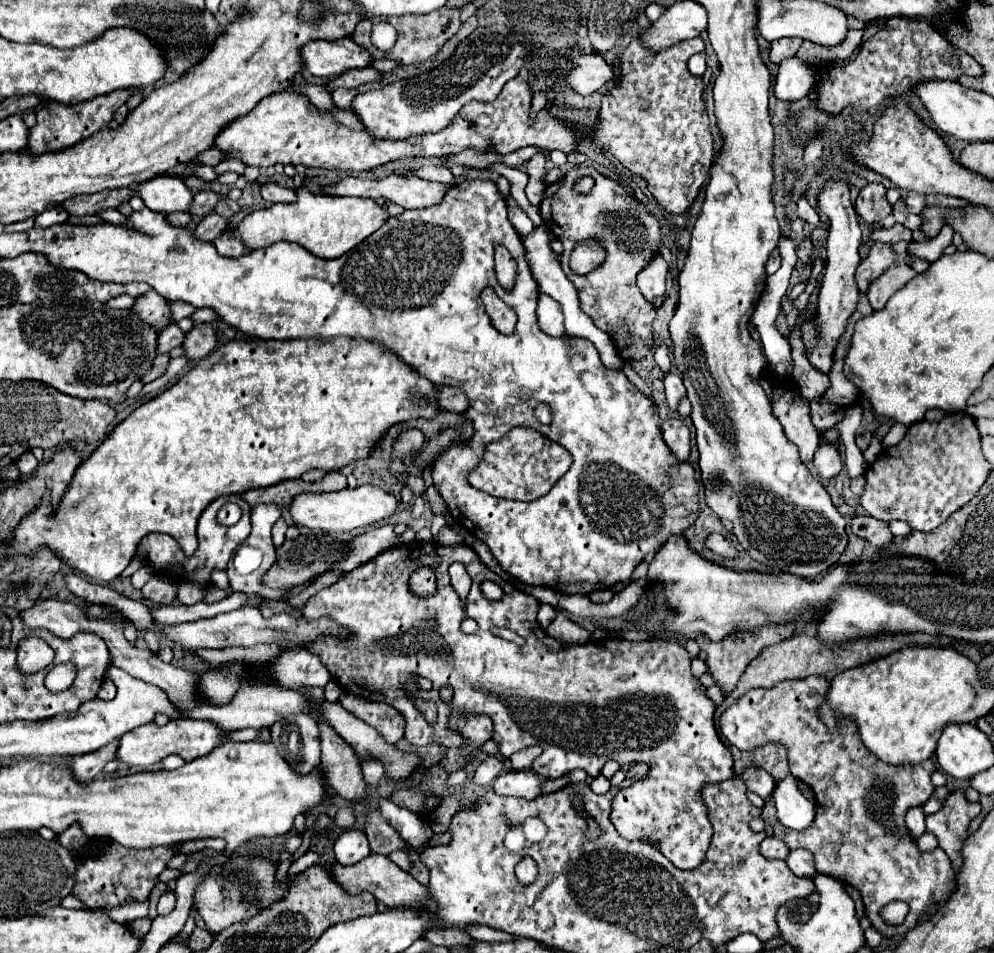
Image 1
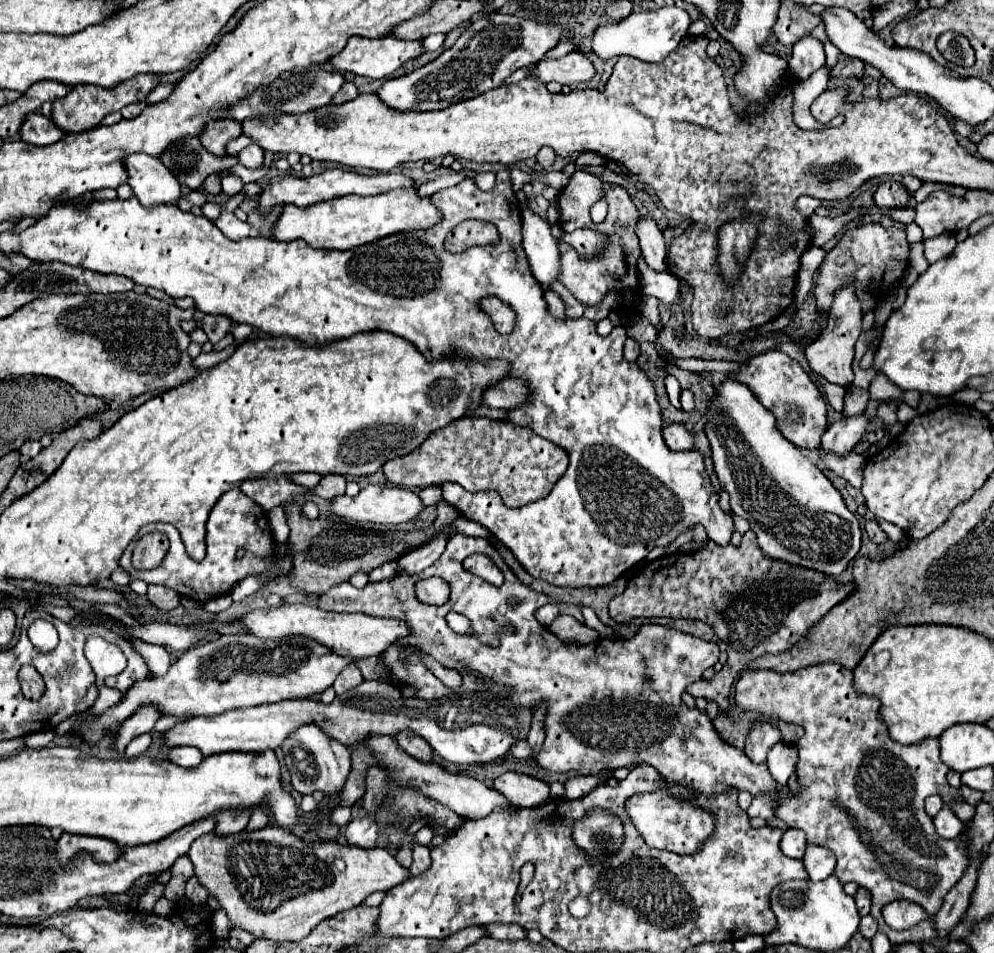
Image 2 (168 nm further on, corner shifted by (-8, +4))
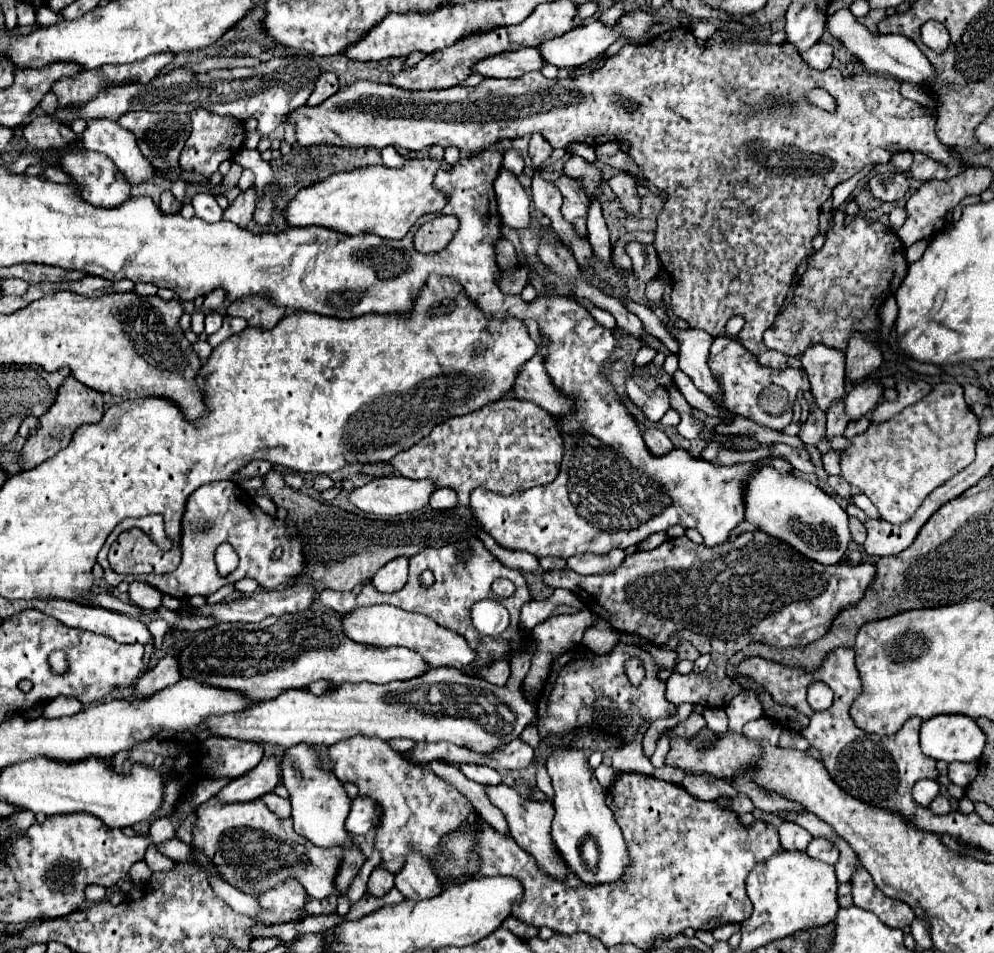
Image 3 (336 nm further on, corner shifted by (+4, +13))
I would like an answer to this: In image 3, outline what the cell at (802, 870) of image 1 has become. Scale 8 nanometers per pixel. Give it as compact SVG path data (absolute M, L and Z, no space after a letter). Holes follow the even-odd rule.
M813 838L805 850L805 854L817 862L835 864L839 858L839 850L825 838Z

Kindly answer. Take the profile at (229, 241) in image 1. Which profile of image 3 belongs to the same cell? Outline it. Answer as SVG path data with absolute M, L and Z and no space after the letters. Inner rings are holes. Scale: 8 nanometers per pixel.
M209 192L195 194L191 204L195 208L195 216L199 216L201 220L205 220L205 222L221 222L223 220L223 210L217 204L213 194L209 194Z

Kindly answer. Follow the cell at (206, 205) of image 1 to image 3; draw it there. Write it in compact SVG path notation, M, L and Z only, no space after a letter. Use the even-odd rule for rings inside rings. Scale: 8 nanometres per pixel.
M167 190L167 192L161 194L159 206L161 206L161 210L165 210L165 214L167 214L167 212L171 212L171 214L173 214L173 212L179 212L179 202L177 202L177 198L173 196L171 190Z

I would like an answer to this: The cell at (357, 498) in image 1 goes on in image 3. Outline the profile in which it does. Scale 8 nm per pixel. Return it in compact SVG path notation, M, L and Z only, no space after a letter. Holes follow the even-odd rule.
M379 476L369 484L355 488L349 494L349 502L359 510L379 516L397 516L413 510L421 510L429 504L429 496L435 490L429 480L409 480L403 476Z

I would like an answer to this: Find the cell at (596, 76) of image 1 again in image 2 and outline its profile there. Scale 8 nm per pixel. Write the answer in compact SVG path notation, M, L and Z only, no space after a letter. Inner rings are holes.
M573 51L565 57L545 59L545 61L537 63L529 75L535 79L541 79L541 83L557 81L561 85L573 87L573 83L591 81L591 77L595 75L595 69L581 51Z

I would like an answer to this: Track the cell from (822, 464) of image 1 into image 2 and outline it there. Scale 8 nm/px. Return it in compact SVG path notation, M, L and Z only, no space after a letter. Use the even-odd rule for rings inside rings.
M865 413L851 415L851 417L841 417L835 421L821 437L821 447L823 451L831 451L835 455L847 455L851 449L859 443L863 433L867 431L871 419Z

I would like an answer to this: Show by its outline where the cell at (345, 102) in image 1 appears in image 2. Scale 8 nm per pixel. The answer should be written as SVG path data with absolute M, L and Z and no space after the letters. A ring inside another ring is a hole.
M343 83L341 85L341 91L337 91L337 95L333 97L333 105L341 105L341 103L347 103L351 99L355 99L359 95L357 87L353 83Z

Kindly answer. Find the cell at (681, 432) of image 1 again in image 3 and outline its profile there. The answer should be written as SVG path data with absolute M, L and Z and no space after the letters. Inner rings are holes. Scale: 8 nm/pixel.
M649 428L649 430L645 430L643 440L645 440L645 444L647 444L647 448L649 448L651 454L661 456L661 454L667 454L667 452L673 450L673 442L671 442L669 436L667 436L663 430L659 430L659 428Z

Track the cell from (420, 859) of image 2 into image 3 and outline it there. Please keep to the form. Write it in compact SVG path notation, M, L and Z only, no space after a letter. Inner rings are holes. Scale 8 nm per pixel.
M415 850L407 854L405 866L395 876L395 886L407 900L425 900L441 894L429 860Z

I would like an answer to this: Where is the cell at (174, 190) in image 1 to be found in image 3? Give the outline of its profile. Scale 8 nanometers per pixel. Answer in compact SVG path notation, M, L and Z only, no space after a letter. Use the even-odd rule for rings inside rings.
M89 120L81 142L87 150L109 156L117 168L117 174L131 186L145 184L155 176L151 162L139 152L135 138L113 120Z

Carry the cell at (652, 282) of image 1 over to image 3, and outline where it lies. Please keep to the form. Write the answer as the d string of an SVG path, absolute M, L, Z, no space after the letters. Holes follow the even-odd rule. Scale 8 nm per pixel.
M617 174L607 184L611 186L611 190L615 192L615 196L623 204L623 212L625 214L637 216L641 212L641 198L637 194L637 184L635 184L633 176L629 176L629 174Z

